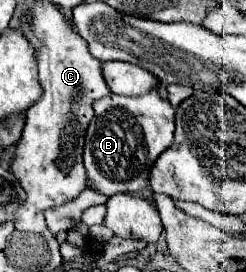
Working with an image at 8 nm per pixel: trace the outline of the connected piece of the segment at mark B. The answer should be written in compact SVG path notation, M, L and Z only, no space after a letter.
M154 86L148 94L142 96L118 96L108 94L108 98L100 98L94 102L94 118L86 130L86 144L84 144L84 168L88 178L96 184L98 192L106 196L114 196L118 192L134 194L148 186L148 174L154 166L156 158L172 144L174 134L174 108L168 100L160 96L158 86Z

